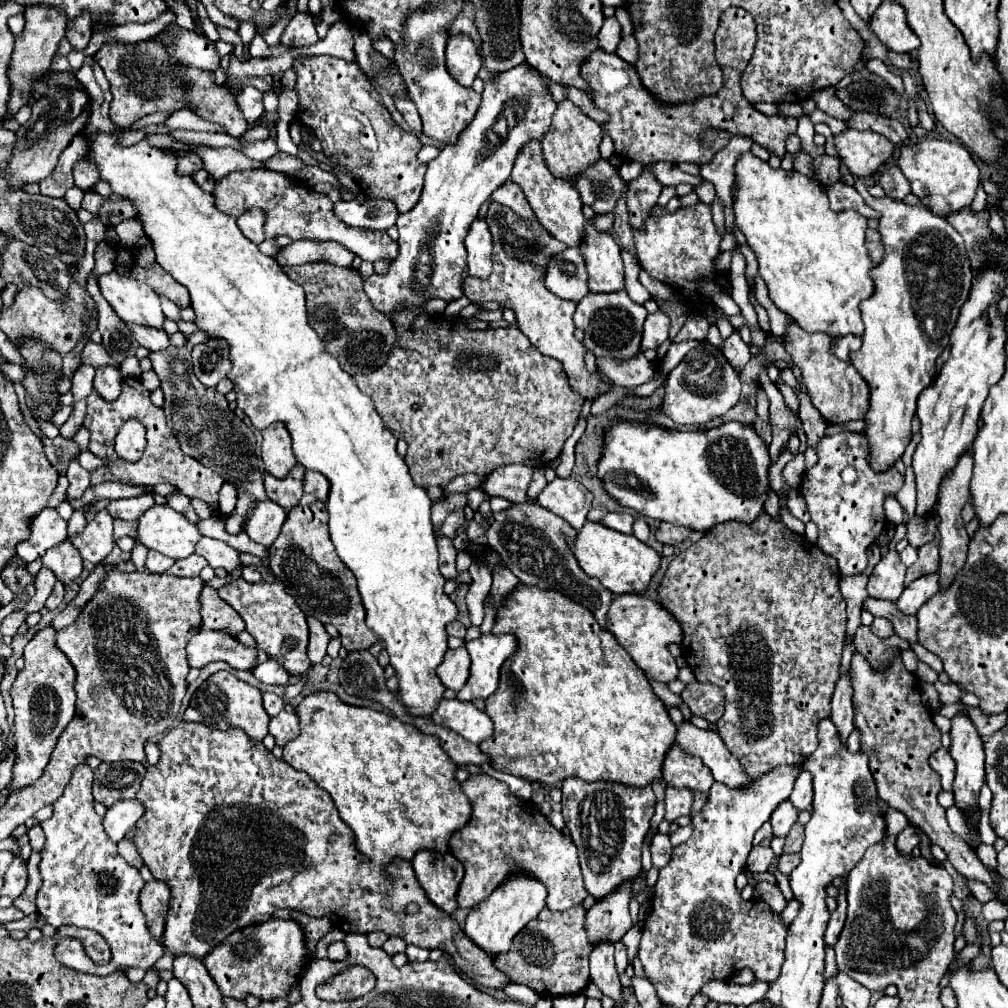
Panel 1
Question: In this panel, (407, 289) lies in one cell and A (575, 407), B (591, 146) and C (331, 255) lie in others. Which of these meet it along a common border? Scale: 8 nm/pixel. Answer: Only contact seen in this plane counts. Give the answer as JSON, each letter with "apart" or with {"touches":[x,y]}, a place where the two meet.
{"A":{"touches":[404,310]},"B":{"touches":[550,122]},"C":"apart"}

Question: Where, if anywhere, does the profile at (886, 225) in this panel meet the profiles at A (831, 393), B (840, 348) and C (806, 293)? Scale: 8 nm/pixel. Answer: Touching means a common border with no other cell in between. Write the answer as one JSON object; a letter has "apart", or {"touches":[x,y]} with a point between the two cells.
{"A":{"touches":[867,385]},"B":{"touches":[856,350]},"C":{"touches":[865,298]}}

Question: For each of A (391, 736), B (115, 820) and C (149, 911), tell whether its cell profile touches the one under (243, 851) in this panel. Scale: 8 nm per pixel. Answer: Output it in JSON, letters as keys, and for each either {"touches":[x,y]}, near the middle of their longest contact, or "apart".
{"A":{"touches":[355,838]},"B":{"touches":[143,809]},"C":{"touches":[168,905]}}

